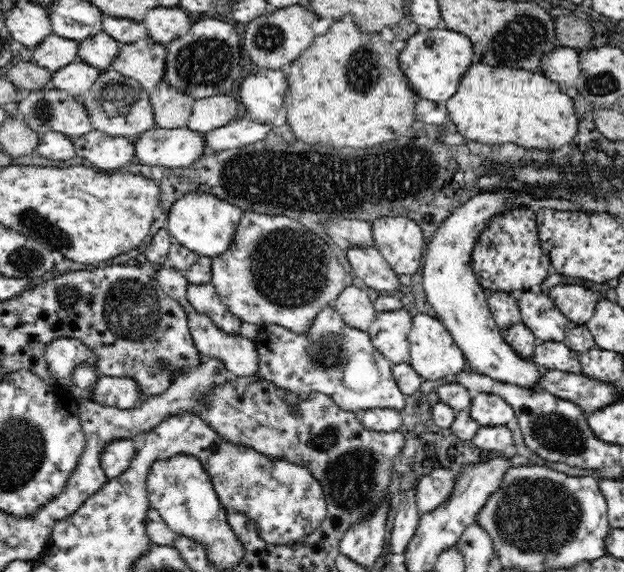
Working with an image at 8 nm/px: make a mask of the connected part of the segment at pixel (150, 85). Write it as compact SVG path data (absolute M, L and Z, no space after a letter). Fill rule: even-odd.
M149 37L132 44L121 44L113 69L136 79L145 90L151 92L164 79L165 45Z

